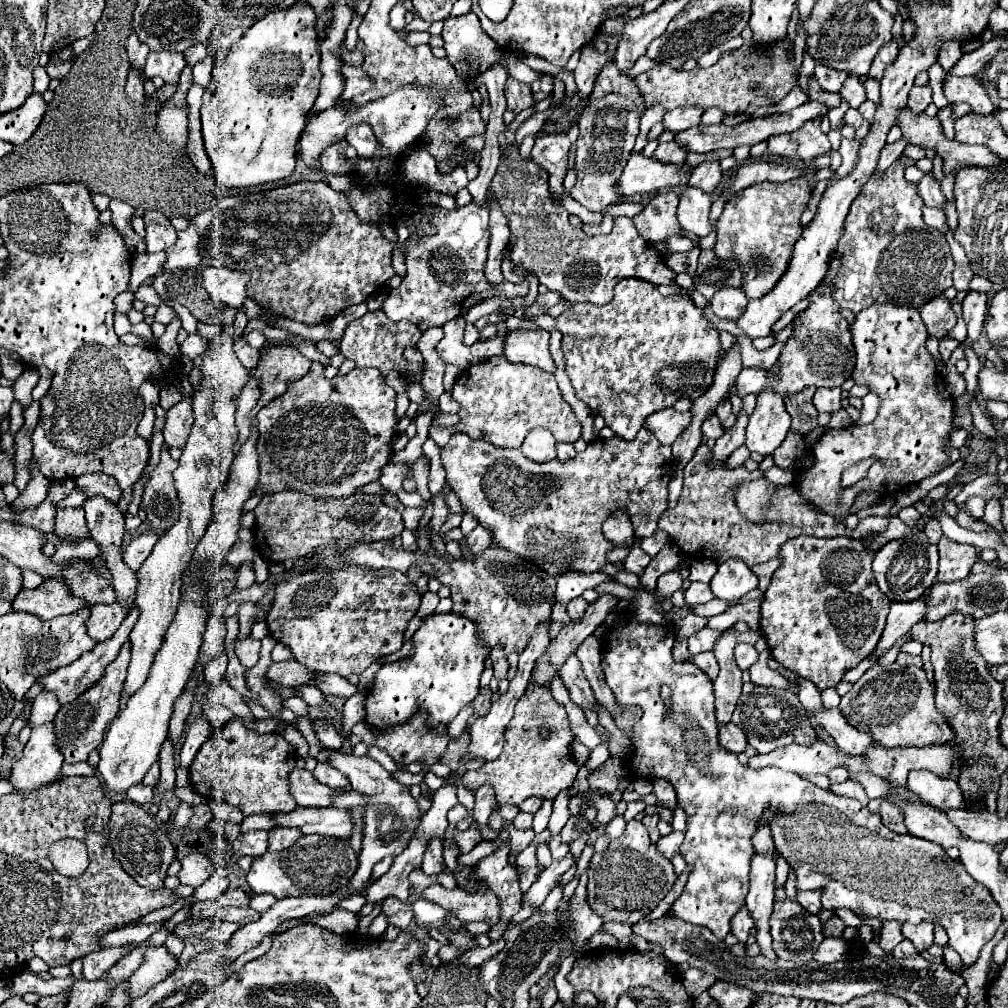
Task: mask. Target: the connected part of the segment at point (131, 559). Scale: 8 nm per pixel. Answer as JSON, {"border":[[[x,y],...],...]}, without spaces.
{"border":[[[152,532],[142,534],[142,536],[138,536],[136,540],[132,540],[132,542],[126,546],[124,554],[122,554],[124,564],[128,564],[128,568],[132,568],[132,570],[138,570],[138,568],[144,564],[144,560],[148,558],[150,550],[154,548],[156,540],[158,540],[158,536],[152,534]]]}

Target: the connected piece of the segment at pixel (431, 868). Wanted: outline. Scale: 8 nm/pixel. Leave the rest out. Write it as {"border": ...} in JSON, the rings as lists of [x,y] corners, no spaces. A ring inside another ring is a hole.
{"border":[[[440,838],[430,840],[430,850],[426,850],[426,854],[424,854],[422,870],[428,876],[440,874],[440,872],[446,870],[446,864],[444,864],[444,858],[442,858],[442,840]]]}

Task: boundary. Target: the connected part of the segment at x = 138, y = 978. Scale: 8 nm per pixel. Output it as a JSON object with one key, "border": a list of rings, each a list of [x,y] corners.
{"border":[[[164,946],[148,948],[140,968],[126,980],[128,998],[134,1000],[134,998],[142,996],[144,992],[148,992],[148,988],[152,988],[154,984],[164,980],[168,976],[168,972],[172,972],[174,968],[176,968],[176,958],[170,956]]]}

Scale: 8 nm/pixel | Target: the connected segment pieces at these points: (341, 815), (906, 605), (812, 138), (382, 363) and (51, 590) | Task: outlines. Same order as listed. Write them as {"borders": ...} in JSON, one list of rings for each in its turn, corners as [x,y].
{"borders":[[[[296,808],[292,812],[278,812],[270,814],[276,820],[276,828],[300,828],[302,834],[320,834],[320,836],[334,836],[334,838],[348,838],[352,832],[350,812],[342,808]]],[[[918,598],[914,602],[892,602],[890,614],[886,618],[886,628],[880,636],[880,644],[876,644],[872,656],[882,658],[918,620],[922,620],[926,612],[926,598]]],[[[808,120],[808,124],[804,124],[804,128],[798,128],[796,132],[772,136],[772,140],[768,140],[770,154],[804,164],[810,164],[816,156],[828,154],[830,150],[832,148],[828,136],[820,130],[820,120]]],[[[374,310],[374,312],[366,312],[362,318],[352,320],[348,324],[348,328],[344,330],[344,338],[340,342],[340,352],[348,360],[356,362],[356,366],[360,366],[360,368],[378,368],[384,378],[390,372],[398,372],[406,378],[410,364],[404,356],[404,350],[416,348],[420,338],[422,338],[420,328],[416,328],[414,324],[408,324],[408,320],[392,322],[382,310]]],[[[46,580],[34,590],[22,588],[16,600],[12,600],[14,612],[28,612],[38,616],[40,620],[52,620],[60,614],[70,614],[82,606],[86,606],[84,600],[70,596],[64,584],[60,584],[58,580]]]]}

